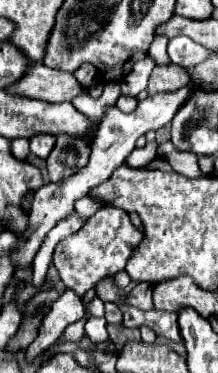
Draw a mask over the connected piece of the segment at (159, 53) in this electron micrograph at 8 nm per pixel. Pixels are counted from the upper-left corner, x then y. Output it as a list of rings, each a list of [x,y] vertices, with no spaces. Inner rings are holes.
[[[156,36],[154,42],[152,42],[152,48],[148,52],[148,56],[156,62],[156,66],[162,66],[162,64],[168,64],[168,54],[166,54],[166,36]]]

